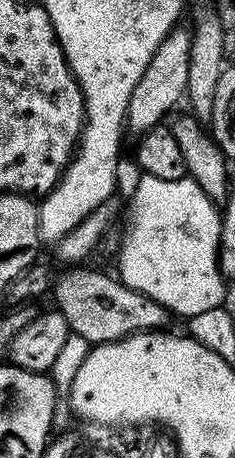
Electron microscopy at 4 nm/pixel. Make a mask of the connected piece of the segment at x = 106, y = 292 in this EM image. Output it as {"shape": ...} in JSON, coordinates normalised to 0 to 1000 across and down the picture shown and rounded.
{"shape":[[[319,581],[238,609],[221,631],[238,675],[277,690],[306,727],[353,734],[383,753],[494,747],[613,721],[706,714],[719,683],[685,664],[570,635],[485,600],[464,603],[421,590]]]}

